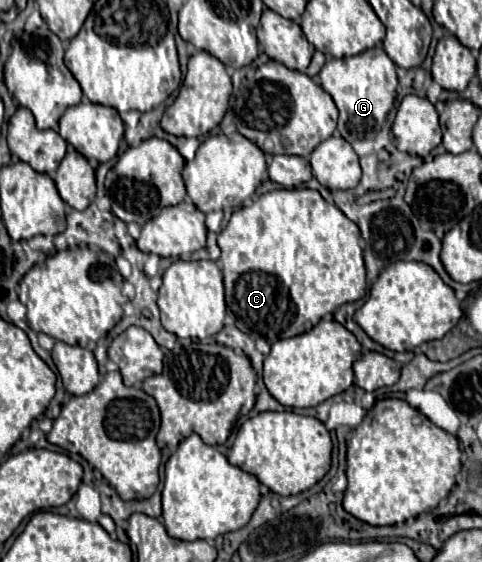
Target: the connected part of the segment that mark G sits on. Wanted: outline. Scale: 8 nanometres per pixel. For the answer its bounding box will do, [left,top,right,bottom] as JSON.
[320,47,396,141]

